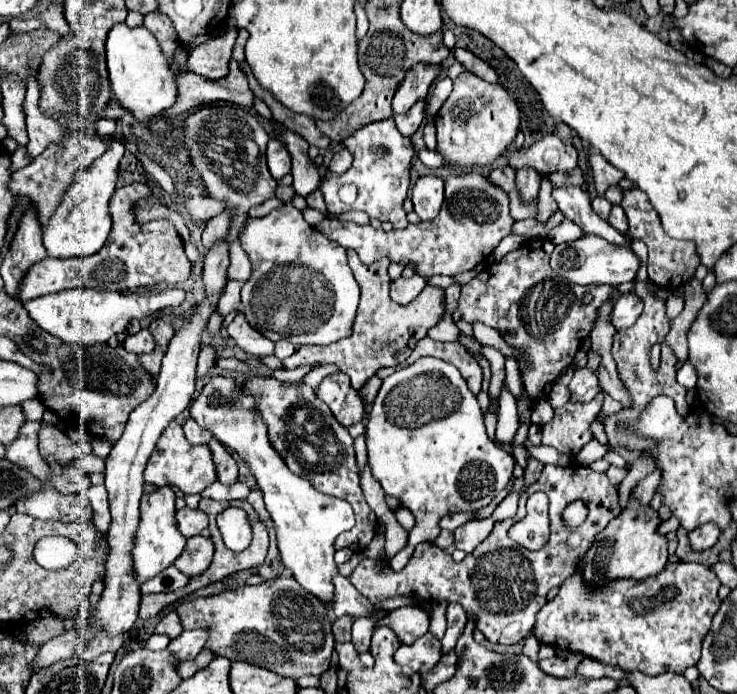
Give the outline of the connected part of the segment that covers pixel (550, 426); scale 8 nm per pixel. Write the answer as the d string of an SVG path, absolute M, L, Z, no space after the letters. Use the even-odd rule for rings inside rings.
M599 392L591 402L567 402L561 408L555 408L553 420L541 426L541 442L553 446L565 456L577 456L579 450L593 440L591 420L603 406L605 394ZM589 416L589 424L587 424Z

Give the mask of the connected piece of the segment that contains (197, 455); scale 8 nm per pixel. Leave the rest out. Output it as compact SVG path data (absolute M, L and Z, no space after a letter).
M173 420L171 426L163 430L147 462L143 476L145 476L145 482L153 486L167 486L169 482L173 482L179 486L183 494L201 494L207 486L211 486L217 480L217 470L215 470L209 446L193 446L191 442L187 442L187 438L183 436L181 424Z

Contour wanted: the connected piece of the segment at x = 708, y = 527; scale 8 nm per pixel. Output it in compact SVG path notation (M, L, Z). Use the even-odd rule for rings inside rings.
M707 522L703 526L697 526L693 532L689 532L689 542L693 550L709 550L715 546L721 530L715 526L715 522Z

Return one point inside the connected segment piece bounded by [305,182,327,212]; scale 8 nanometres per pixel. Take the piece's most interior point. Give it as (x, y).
(315, 200)

